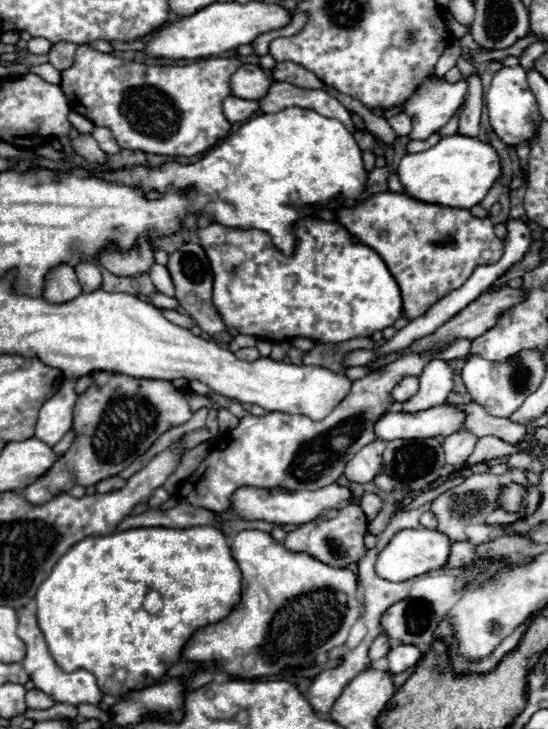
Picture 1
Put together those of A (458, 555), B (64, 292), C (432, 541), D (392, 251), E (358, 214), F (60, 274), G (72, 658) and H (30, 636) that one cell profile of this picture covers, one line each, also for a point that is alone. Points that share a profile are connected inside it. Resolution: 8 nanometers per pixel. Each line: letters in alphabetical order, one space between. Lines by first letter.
A
B F
C
D E
G
H

